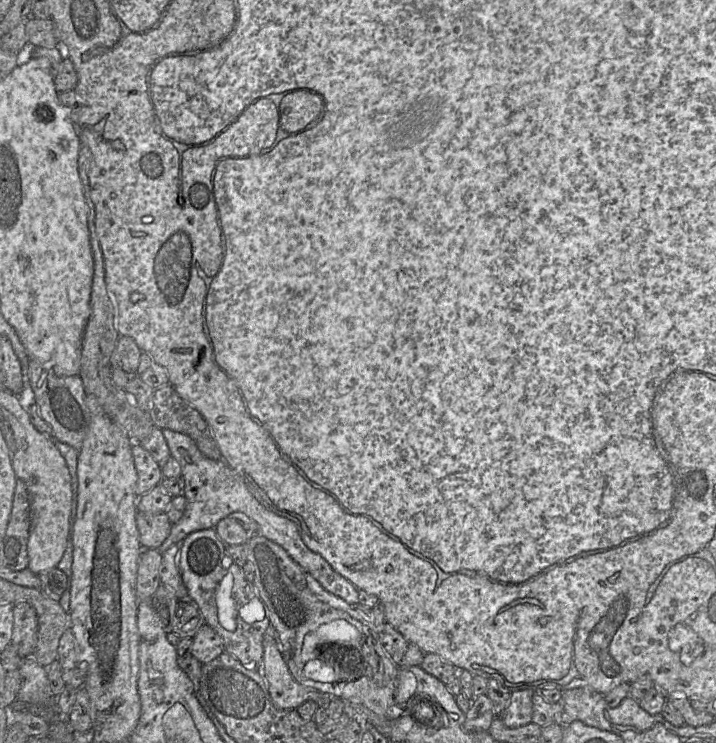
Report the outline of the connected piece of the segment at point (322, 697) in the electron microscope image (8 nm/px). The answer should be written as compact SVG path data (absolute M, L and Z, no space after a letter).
M269 629L263 639L261 673L265 679L273 705L278 709L297 709L307 700L327 707L332 696L314 688L305 687L291 675L282 654L274 630Z

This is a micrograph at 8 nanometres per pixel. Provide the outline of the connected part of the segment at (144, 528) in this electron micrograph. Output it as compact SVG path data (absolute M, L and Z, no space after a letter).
M137 512L136 523L139 541L144 549L160 547L169 536L172 527L166 513L149 515Z

